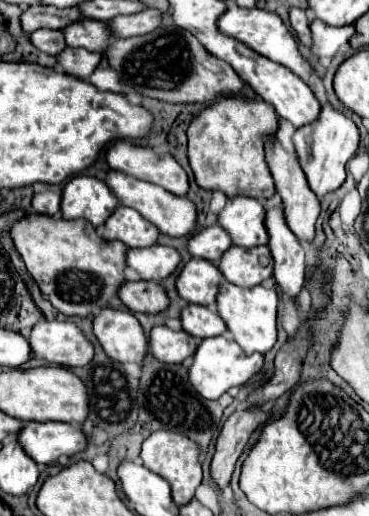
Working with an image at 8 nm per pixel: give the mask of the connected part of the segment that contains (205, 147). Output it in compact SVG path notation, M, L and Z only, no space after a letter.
M225 95L211 107L203 109L197 119L189 125L189 165L195 175L195 183L209 191L223 191L227 197L247 195L255 199L271 199L273 179L265 163L263 139L275 135L279 129L275 109L257 99L247 101L243 97Z

